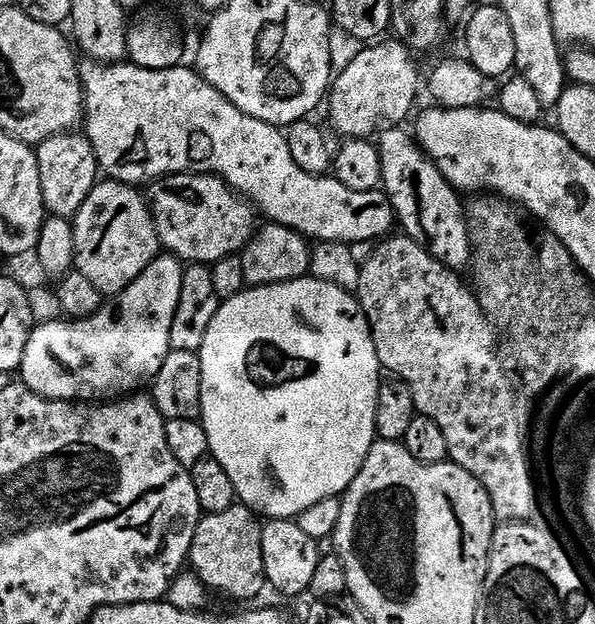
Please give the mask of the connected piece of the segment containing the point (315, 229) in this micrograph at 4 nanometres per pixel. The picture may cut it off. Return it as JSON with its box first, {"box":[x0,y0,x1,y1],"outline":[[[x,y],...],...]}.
{"box":[78,61,396,245],"outline":[[[123,61],[120,63],[101,63],[98,67],[86,67],[86,71],[78,67],[78,75],[80,78],[86,75],[86,84],[82,87],[90,87],[90,112],[84,115],[84,134],[88,142],[92,145],[94,156],[98,159],[99,168],[103,172],[106,171],[111,180],[128,183],[131,185],[149,184],[151,181],[157,181],[168,175],[212,175],[227,183],[229,187],[234,188],[239,195],[245,197],[256,208],[259,216],[263,215],[263,220],[279,223],[293,231],[299,231],[310,241],[321,241],[324,243],[345,243],[347,245],[356,242],[375,242],[383,237],[391,234],[390,230],[395,230],[396,220],[394,210],[390,204],[390,198],[386,196],[385,191],[379,189],[369,191],[368,193],[356,193],[352,189],[348,189],[348,185],[340,185],[340,181],[333,177],[323,177],[321,175],[309,175],[302,172],[300,167],[292,159],[289,153],[288,141],[285,134],[279,128],[273,127],[271,123],[260,121],[256,117],[248,117],[240,109],[236,109],[236,105],[221,95],[216,89],[212,89],[212,85],[208,85],[208,81],[204,81],[204,77],[198,74],[197,70],[186,68],[186,65],[179,65],[166,69],[148,69],[137,67],[134,63]]]}

